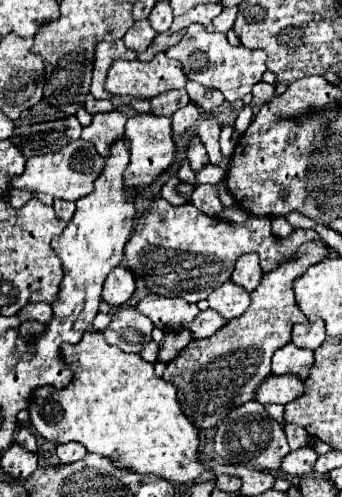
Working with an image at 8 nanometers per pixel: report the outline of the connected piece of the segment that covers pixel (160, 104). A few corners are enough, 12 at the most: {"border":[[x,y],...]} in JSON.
{"border":[[169,90],[151,98],[151,114],[173,116],[187,106],[185,90]]}

